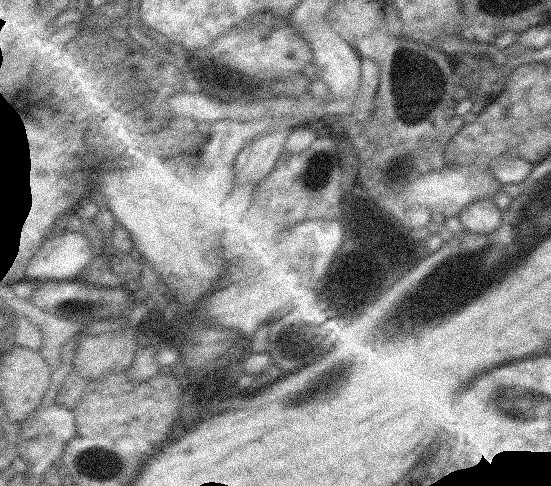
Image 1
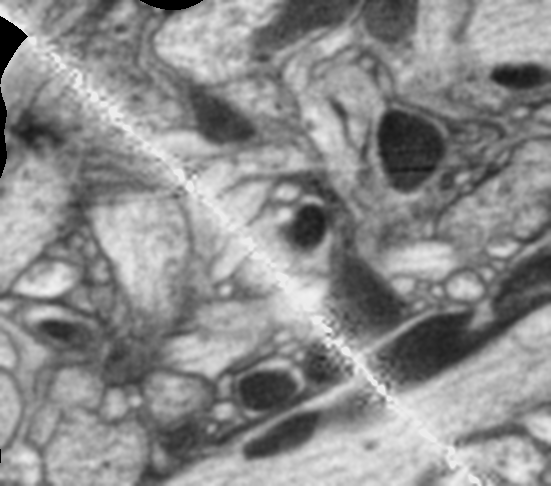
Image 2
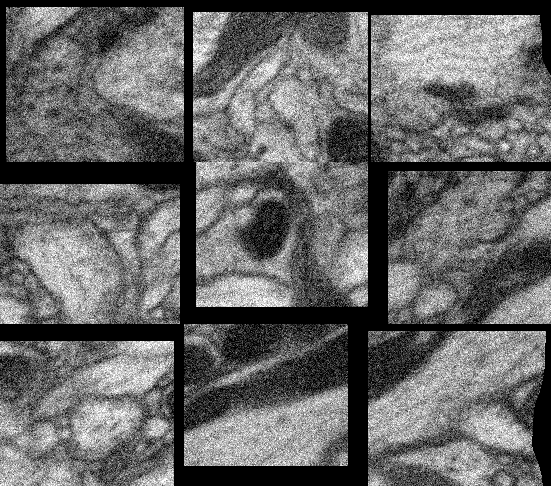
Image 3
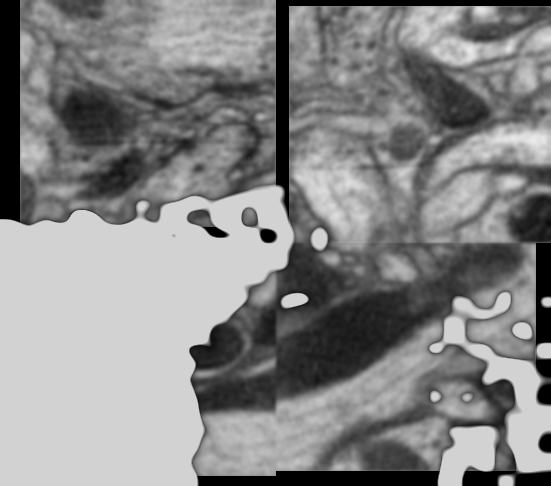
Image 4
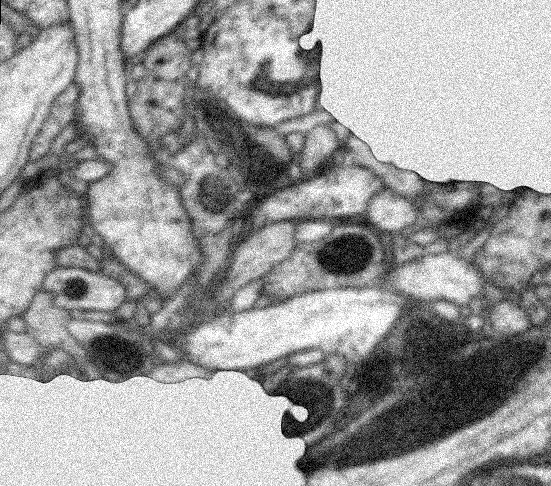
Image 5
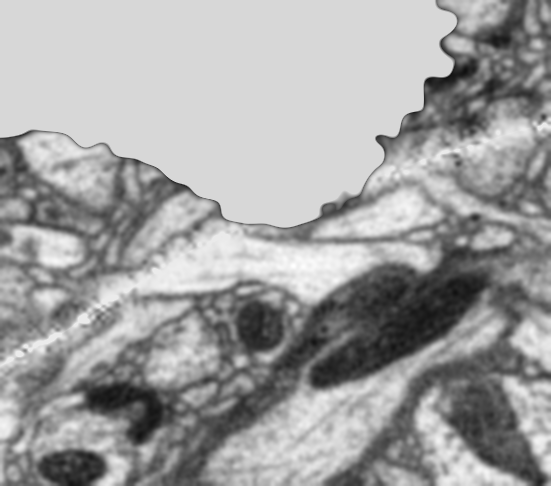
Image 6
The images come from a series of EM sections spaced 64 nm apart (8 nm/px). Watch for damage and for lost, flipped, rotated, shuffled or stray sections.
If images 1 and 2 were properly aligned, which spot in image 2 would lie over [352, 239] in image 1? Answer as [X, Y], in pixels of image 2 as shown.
[336, 296]

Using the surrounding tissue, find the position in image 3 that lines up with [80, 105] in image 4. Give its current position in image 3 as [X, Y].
[344, 136]

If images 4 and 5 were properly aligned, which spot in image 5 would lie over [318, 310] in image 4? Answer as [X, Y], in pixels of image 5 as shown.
[437, 363]

